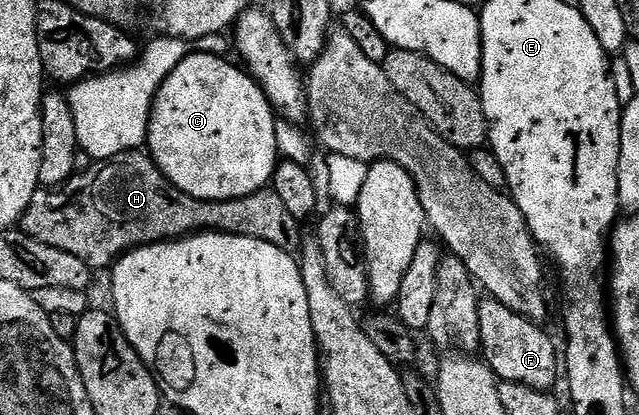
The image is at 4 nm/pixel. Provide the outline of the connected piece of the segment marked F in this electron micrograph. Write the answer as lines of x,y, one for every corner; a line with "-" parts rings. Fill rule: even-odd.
485,300
479,308
480,353
498,379
552,391
555,384
555,351
547,332
538,323
516,314
502,302

